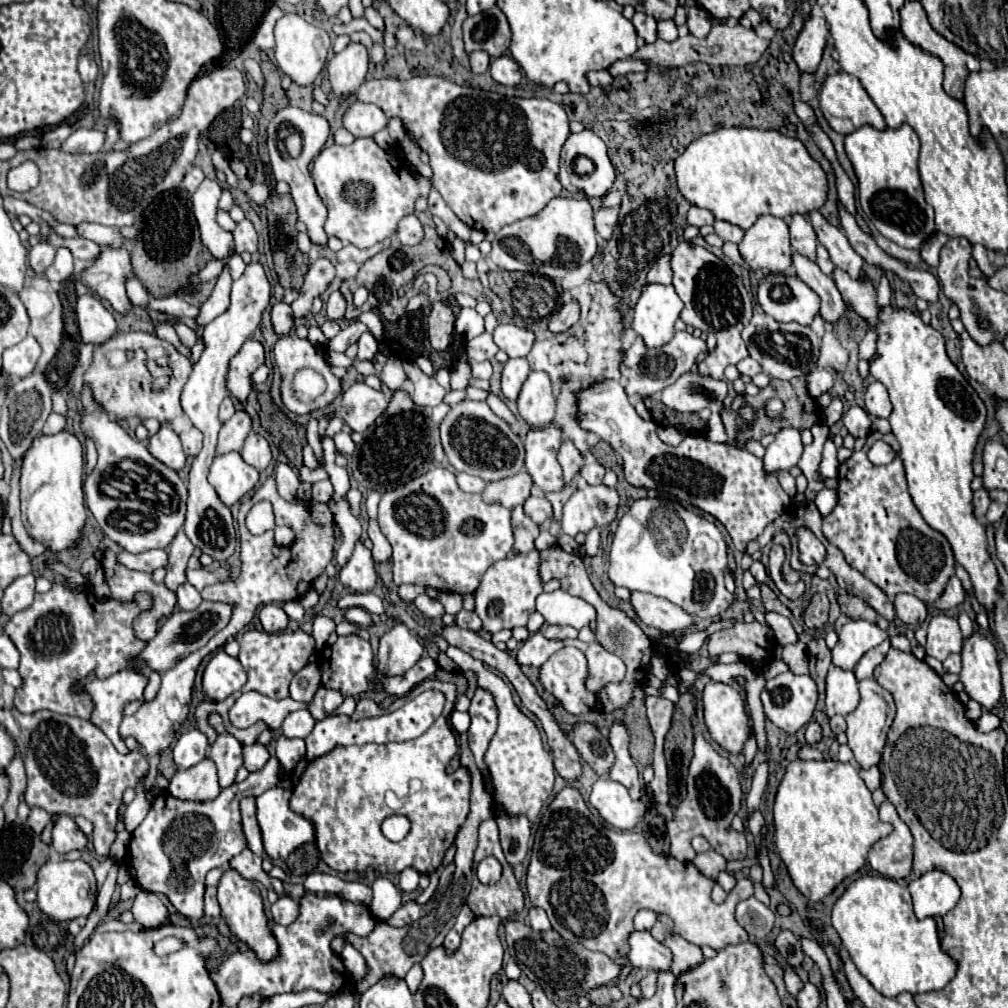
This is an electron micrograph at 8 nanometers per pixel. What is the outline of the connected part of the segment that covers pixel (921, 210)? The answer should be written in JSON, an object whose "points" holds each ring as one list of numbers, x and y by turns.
{"points":[[870,125,846,135,846,153,858,177,858,193,864,215,890,241,920,249,920,245,934,233,934,211,924,201,924,189,918,173,920,139,910,125,900,129,878,131]]}

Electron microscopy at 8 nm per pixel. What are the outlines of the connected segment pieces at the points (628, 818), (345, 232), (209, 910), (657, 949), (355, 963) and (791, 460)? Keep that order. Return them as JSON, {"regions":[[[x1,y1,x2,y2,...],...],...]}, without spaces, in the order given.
{"regions":[[[600,777,594,783,590,793,590,803,610,825,622,831,632,831,636,823,642,821,646,809,650,807,648,797,632,801,628,789,608,777]],[[356,137,352,145,324,147,312,165,312,179,322,203,328,209,326,235,350,241,358,249,372,247,396,233,402,217,414,213,418,197,428,197,432,179,426,179,404,163,396,151,382,149,372,137]],[[206,887,206,895,204,895,206,903,204,903,204,913,206,917,220,917,220,905,216,899,216,887]],[[634,929,632,935,628,935,628,959,630,965,622,966,622,973,613,984,625,979,632,969,670,969,672,955,670,949,666,949,660,941,656,941,648,931]],[[348,941,344,945,344,951,340,953,340,959,344,961,344,967,348,969,348,973,356,983,364,978,367,972,364,957]],[[786,427,780,429,776,439,766,447,764,455,764,469,766,473,776,473,780,469,790,469,798,463,802,455,802,439,800,439,800,429,796,427]]]}

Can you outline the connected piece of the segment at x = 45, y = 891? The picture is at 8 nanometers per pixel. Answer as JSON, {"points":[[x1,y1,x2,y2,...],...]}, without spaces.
{"points":[[48,861,38,871,38,907,42,913,56,921,72,921,76,917,88,917,96,905,96,877,88,863,84,861]]}

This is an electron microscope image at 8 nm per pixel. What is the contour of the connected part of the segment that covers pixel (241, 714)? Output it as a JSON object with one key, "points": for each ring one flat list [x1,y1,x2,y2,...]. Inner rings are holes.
{"points":[[248,691,234,703,230,721,234,727,250,727,252,723,264,719,270,729,280,729,284,717,296,709,302,709,302,703,296,703,290,697,274,701,256,691]]}

